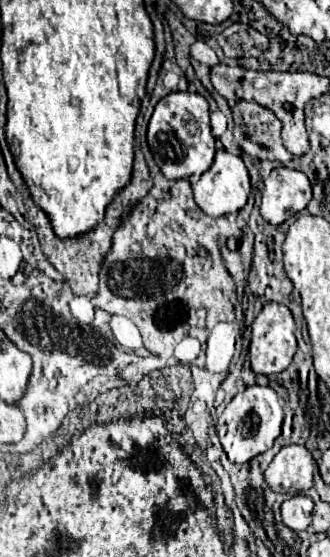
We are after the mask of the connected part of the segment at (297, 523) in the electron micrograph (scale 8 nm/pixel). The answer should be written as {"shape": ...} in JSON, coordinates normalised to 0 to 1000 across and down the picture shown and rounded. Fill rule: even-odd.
{"shape":[[[897,889],[855,903],[855,939],[891,953],[921,953],[945,939],[945,896]]]}

